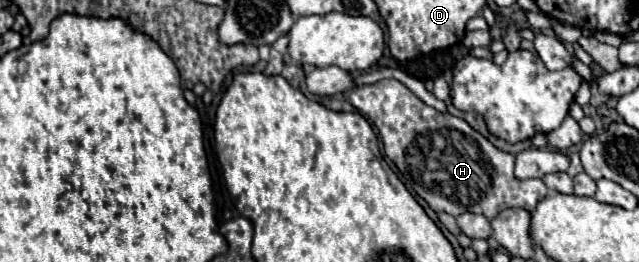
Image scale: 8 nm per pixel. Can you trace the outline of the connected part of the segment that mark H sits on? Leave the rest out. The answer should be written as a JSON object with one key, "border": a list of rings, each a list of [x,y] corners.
{"border":[[[395,79],[355,87],[343,95],[363,117],[375,123],[385,145],[385,155],[435,213],[445,211],[457,217],[471,211],[493,219],[505,207],[523,207],[533,211],[535,205],[549,193],[541,179],[515,179],[515,157],[511,153],[503,153],[493,147],[463,119],[427,107]]]}

